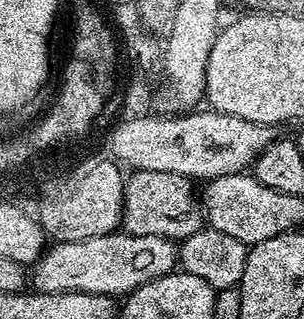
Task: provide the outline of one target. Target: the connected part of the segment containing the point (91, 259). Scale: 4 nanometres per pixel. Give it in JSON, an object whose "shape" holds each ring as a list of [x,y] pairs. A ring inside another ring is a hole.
{"shape":[[[118,231],[99,235],[95,239],[63,241],[46,248],[41,258],[32,266],[31,285],[34,285],[32,288],[38,293],[83,291],[103,293],[117,299],[174,272],[178,265],[178,246],[168,237],[130,235]]]}

